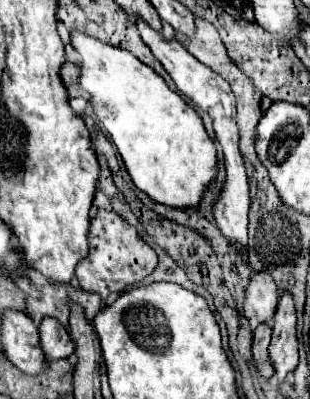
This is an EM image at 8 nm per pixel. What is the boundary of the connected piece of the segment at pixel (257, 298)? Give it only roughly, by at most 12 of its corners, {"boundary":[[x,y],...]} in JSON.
{"boundary":[[252,273],[244,315],[268,323],[278,305],[270,273]]}

